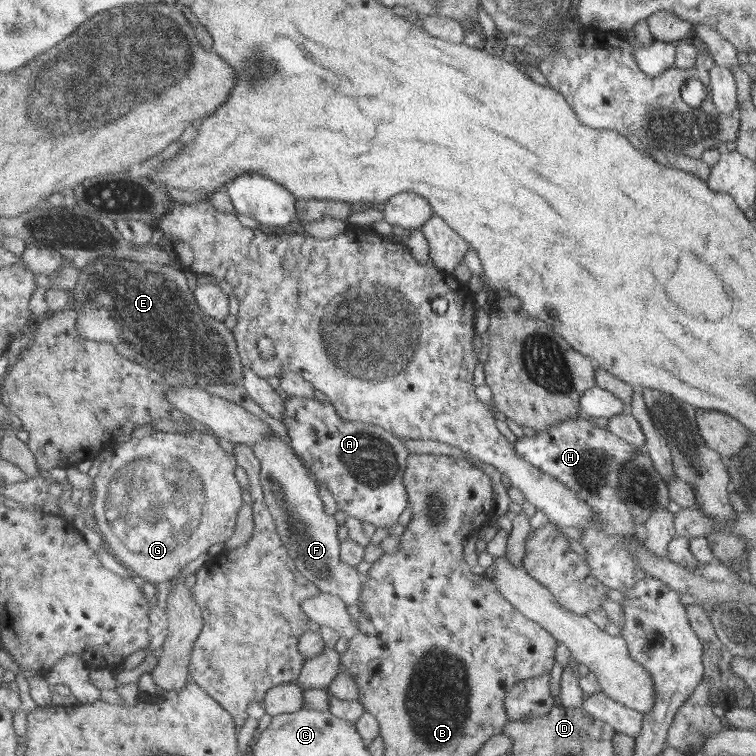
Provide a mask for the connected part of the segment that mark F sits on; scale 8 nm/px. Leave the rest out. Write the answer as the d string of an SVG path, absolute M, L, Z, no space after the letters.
M278 435L255 443L253 449L262 462L260 476L267 506L291 558L295 559L295 564L320 591L336 595L347 605L358 605L362 595L363 577L357 574L355 566L345 564L339 558L341 542L337 538L337 520L334 514L325 513L323 500L317 495L319 486L316 479L309 474L304 462L299 461L294 448L289 447Z

